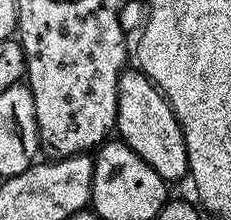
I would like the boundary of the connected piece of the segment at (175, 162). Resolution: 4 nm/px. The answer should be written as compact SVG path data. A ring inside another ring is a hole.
M125 69L119 74L115 131L121 142L129 145L129 149L133 149L133 153L137 153L145 165L157 169L163 179L174 181L188 178L187 150L179 118L151 78L138 69Z

